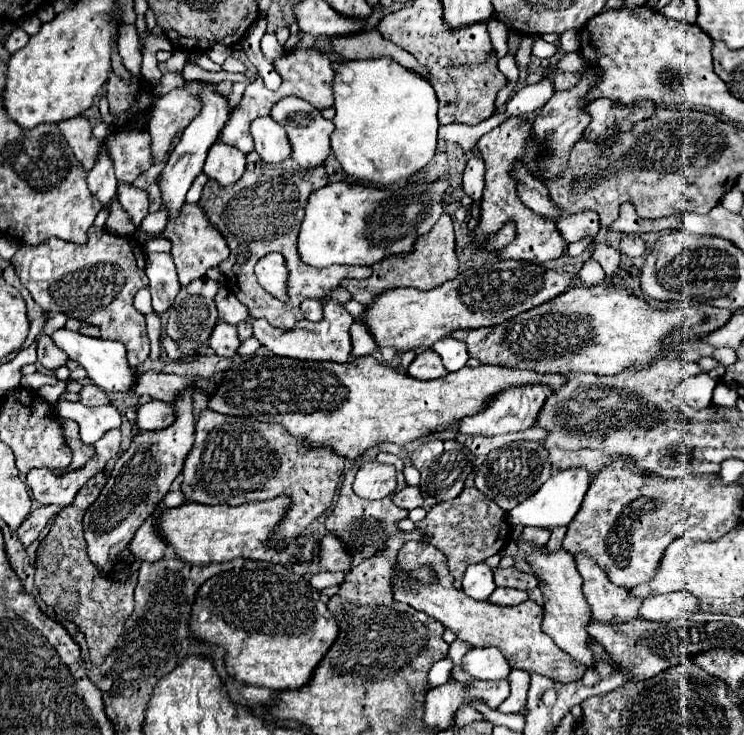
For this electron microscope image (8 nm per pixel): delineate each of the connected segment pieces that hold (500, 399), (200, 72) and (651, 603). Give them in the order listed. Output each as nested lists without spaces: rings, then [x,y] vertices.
[[[537,384],[535,386],[521,386],[521,388],[515,388],[515,390],[513,388],[505,390],[499,396],[495,396],[483,412],[461,420],[457,434],[465,434],[465,436],[497,436],[497,434],[527,430],[537,422],[537,414],[541,412],[541,406],[545,404],[547,396],[549,396],[549,386],[537,386]]]
[[[187,61],[187,64],[183,69],[183,78],[188,80],[202,80],[212,83],[219,83],[221,81],[229,80],[233,83],[243,82],[246,80],[246,76],[242,73],[228,73],[224,70],[220,72],[210,72],[202,69],[197,64]]]
[[[687,590],[651,596],[641,602],[641,616],[647,620],[675,620],[695,612],[699,612],[699,600]]]

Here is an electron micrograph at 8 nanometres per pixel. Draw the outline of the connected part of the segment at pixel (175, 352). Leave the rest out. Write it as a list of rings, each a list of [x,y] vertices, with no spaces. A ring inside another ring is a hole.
[[[162,334],[161,344],[169,358],[174,359],[174,360],[180,358],[181,349],[179,348],[179,345],[177,344],[177,342],[175,342],[168,336]]]

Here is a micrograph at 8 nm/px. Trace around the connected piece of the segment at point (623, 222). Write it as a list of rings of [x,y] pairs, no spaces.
[[[623,202],[619,218],[609,228],[623,232],[623,234],[645,234],[645,232],[665,232],[665,230],[673,230],[679,226],[681,226],[681,214],[675,214],[669,218],[647,220],[647,218],[637,216],[631,202]]]

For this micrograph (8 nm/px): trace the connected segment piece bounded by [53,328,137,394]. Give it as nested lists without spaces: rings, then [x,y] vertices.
[[[57,330],[53,334],[53,342],[65,350],[69,354],[71,360],[79,362],[89,378],[93,380],[93,384],[101,386],[105,392],[131,392],[133,390],[133,382],[137,380],[137,370],[129,366],[127,358],[125,358],[125,346],[121,342],[113,342],[113,340],[103,340],[103,338],[89,338],[89,336],[81,336],[79,332],[71,332],[71,330]]]

